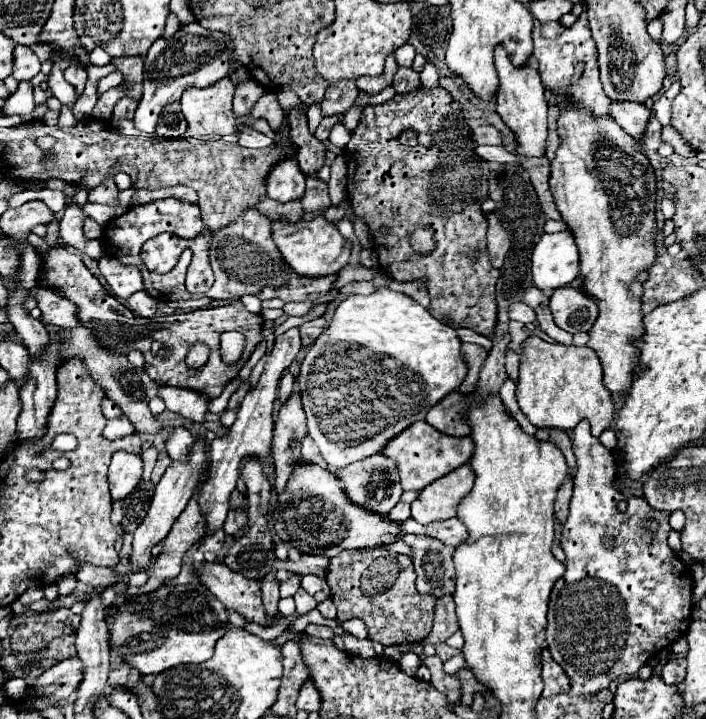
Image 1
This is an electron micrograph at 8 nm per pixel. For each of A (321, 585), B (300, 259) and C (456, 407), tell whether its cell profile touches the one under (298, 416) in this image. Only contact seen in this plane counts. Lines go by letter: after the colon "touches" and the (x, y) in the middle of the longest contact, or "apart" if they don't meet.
A: apart
B: apart
C: apart

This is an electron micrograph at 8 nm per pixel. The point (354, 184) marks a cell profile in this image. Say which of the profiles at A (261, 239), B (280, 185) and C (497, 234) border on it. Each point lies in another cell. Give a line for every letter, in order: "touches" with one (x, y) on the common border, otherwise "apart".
A: apart
B: apart
C: touches (492, 265)

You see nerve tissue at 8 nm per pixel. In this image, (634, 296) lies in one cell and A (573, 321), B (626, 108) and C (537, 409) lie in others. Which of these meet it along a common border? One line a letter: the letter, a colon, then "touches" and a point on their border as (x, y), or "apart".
A: touches (596, 304)
B: touches (622, 127)
C: touches (602, 370)

